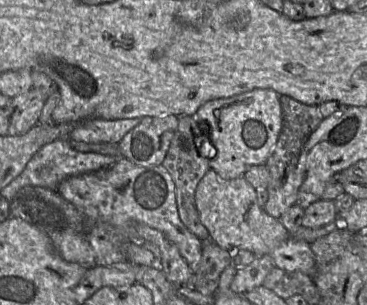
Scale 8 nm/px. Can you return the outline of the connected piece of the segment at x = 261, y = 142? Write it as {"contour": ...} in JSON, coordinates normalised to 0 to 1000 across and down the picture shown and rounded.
{"contour":[[[700,289],[578,325],[550,341],[529,377],[545,407],[564,416],[586,482],[569,528],[572,551],[613,590],[659,580],[678,548],[722,538],[768,420],[760,308],[741,292]]]}

